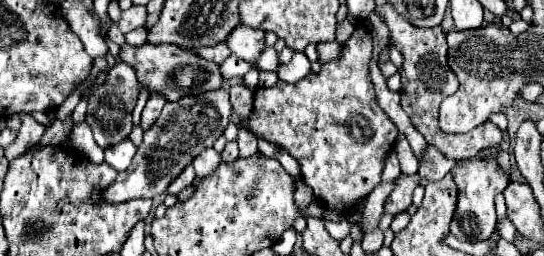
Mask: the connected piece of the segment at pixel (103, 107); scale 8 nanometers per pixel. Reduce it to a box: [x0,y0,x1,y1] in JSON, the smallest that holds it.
[85,63,139,149]

